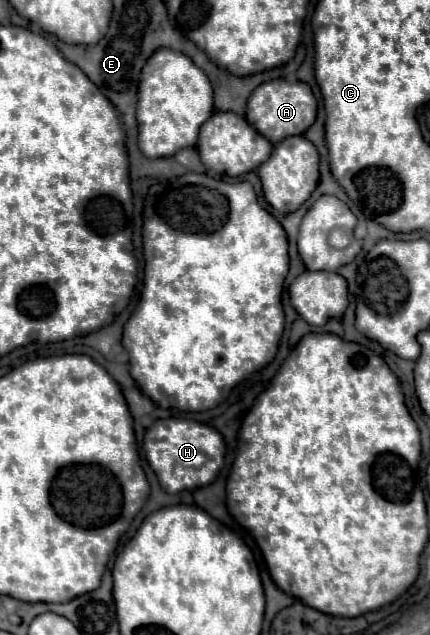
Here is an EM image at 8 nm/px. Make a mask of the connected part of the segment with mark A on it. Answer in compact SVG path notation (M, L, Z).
M283 78L263 82L253 90L247 102L247 122L261 132L269 142L279 142L285 136L297 136L305 134L309 126L317 118L317 100L305 82L287 82Z

